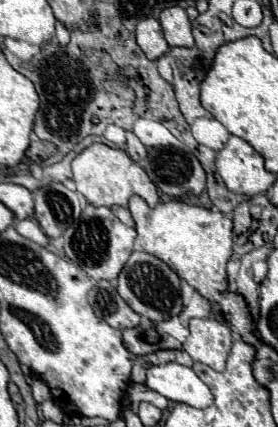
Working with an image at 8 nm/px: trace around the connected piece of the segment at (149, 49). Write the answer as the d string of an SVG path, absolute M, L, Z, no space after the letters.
M145 18L137 24L137 44L149 60L157 60L169 50L169 44L161 32L161 24L155 18Z

